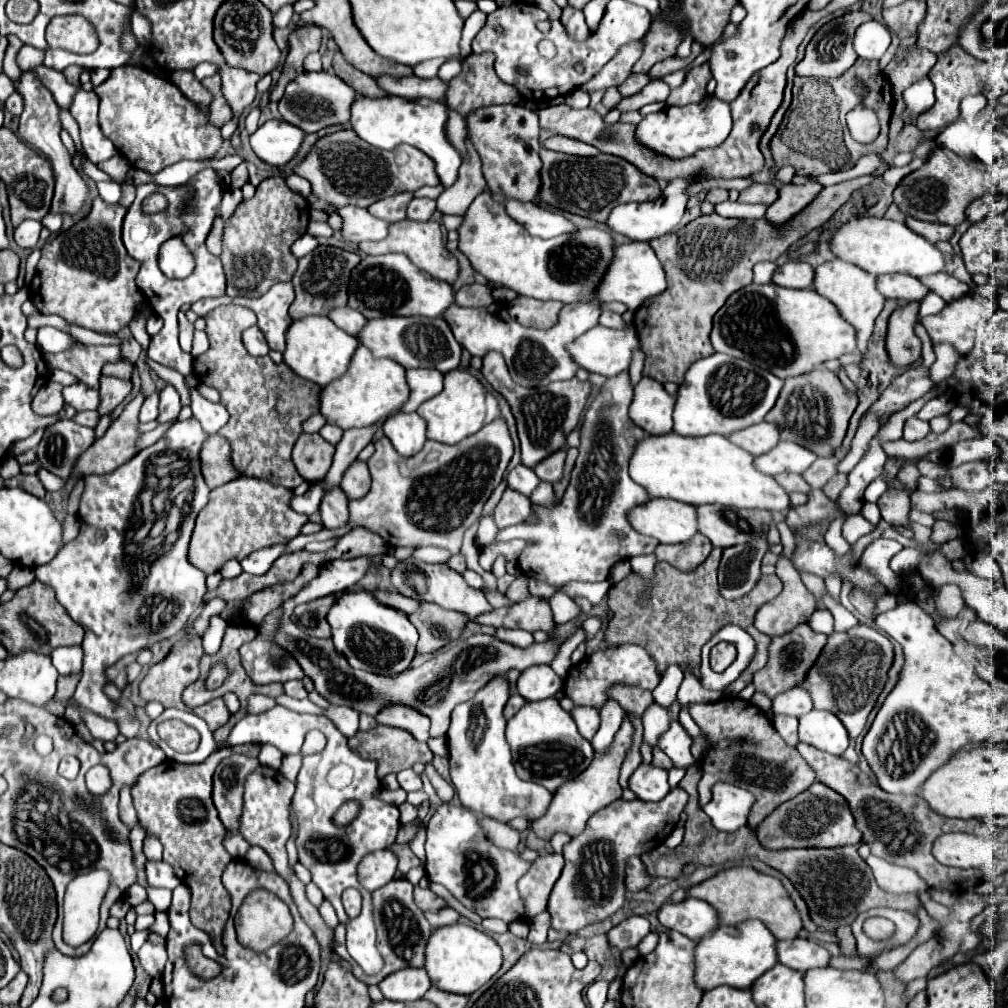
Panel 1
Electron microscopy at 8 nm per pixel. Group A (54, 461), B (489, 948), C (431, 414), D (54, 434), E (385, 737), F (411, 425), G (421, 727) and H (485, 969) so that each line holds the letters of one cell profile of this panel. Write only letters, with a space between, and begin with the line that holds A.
A D
B H
C
E
F
G

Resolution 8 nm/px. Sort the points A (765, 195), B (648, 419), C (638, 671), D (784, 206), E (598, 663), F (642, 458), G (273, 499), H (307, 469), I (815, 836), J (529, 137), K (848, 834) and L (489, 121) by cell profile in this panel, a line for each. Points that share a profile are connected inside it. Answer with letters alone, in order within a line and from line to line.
A
B
C E
D
F
G
H
I K
J L

